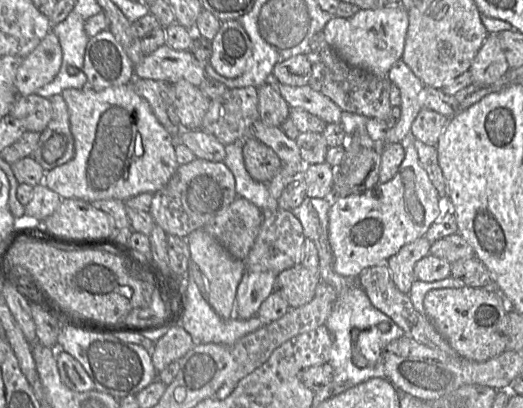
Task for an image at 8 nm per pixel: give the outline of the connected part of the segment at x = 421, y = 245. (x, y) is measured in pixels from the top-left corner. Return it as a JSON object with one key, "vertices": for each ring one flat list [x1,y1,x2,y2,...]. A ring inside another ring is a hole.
{"vertices":[[422,236,408,244,405,244,400,250,392,255,387,261,392,279,397,288,405,293,411,289,415,280,414,265,430,252,431,242]]}

